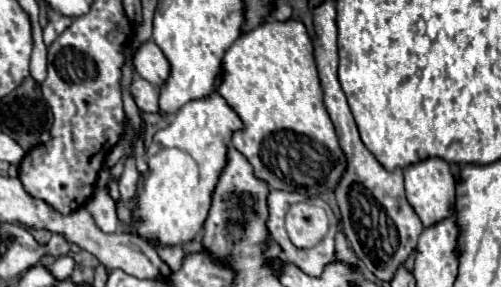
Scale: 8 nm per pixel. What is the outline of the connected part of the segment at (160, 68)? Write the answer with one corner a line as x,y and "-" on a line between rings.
152,39
144,41
134,53
134,69
140,77
144,77
148,83
156,87
160,87
170,73
168,59

